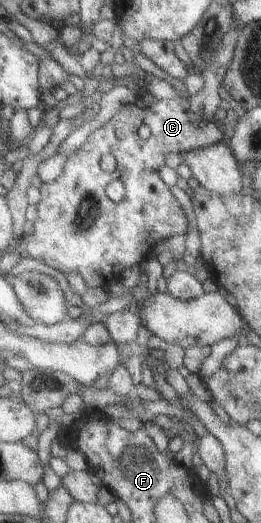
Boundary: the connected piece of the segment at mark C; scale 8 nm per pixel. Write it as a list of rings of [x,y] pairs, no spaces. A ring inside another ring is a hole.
[[[180,97],[158,99],[152,106],[139,108],[130,102],[120,106],[118,111],[100,128],[96,128],[84,140],[77,150],[73,151],[65,164],[62,164],[62,174],[51,183],[38,186],[41,198],[38,202],[38,214],[34,218],[33,233],[25,235],[21,258],[38,260],[67,275],[70,272],[80,274],[86,287],[105,288],[110,281],[117,280],[120,272],[138,265],[157,242],[186,233],[186,219],[179,203],[170,190],[162,182],[158,167],[163,164],[168,152],[179,152],[205,147],[222,138],[222,128],[217,128],[214,121],[200,118],[189,109],[186,99]],[[146,124],[150,129],[148,138],[140,138],[136,132]],[[103,154],[112,154],[116,160],[114,174],[100,168],[100,158]],[[120,180],[124,185],[124,196],[118,202],[106,197],[104,188],[109,182]]]

